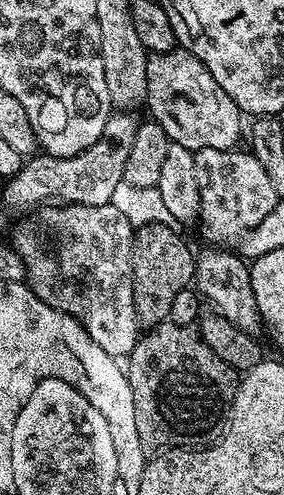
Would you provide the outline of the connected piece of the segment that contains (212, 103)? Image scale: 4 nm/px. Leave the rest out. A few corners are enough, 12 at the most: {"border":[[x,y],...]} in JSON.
{"border":[[183,48],[151,55],[146,107],[169,142],[230,150],[242,111]]}

